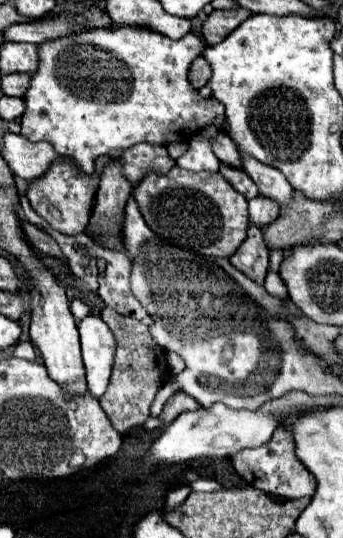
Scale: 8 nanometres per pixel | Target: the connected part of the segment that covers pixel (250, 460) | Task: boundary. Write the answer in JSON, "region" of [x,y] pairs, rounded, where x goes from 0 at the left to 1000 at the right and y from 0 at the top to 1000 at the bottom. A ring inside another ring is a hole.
{"region":[[[816,792],[793,818],[770,829],[752,833],[723,833],[723,836],[700,836],[688,848],[676,848],[676,862],[688,870],[688,877],[741,907],[758,907],[776,918],[799,918],[799,922],[822,922],[822,926],[880,926],[880,922],[910,922],[921,914],[921,900],[915,900],[915,885],[898,877],[898,870],[869,855],[863,840],[857,840],[863,825],[857,825],[857,810],[845,799],[834,799],[828,792]]]}

